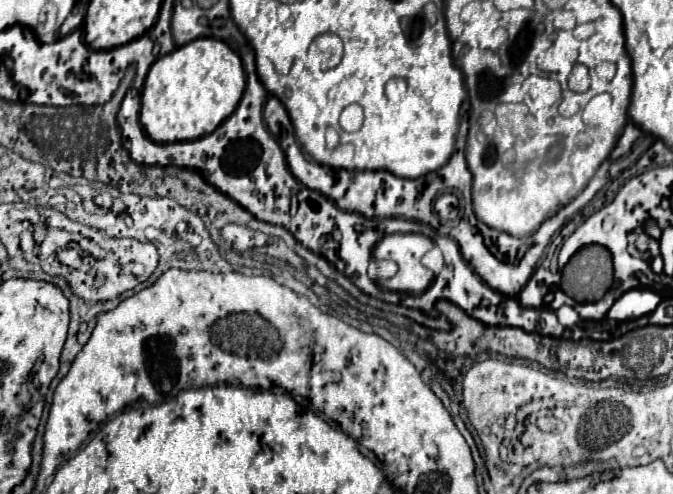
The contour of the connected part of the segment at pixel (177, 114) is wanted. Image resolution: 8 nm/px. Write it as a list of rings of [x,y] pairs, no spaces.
[[[200,38],[152,64],[142,88],[140,122],[156,142],[196,140],[214,132],[234,112],[244,88],[246,76],[240,56],[222,40]]]

